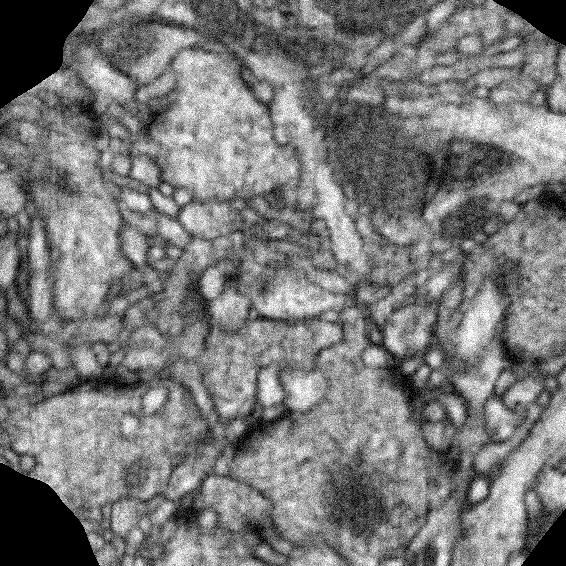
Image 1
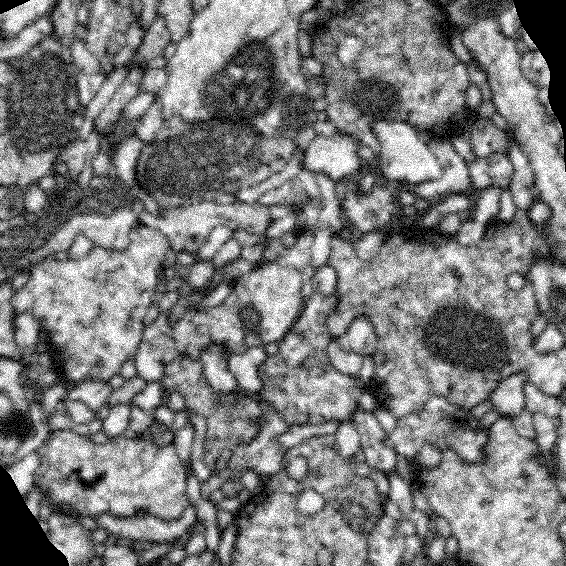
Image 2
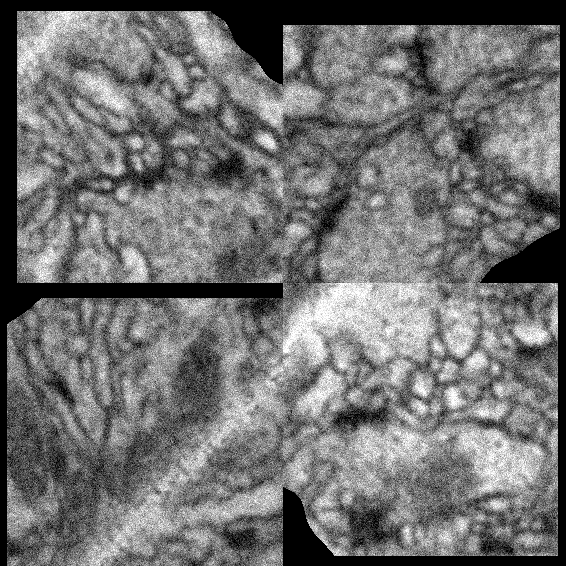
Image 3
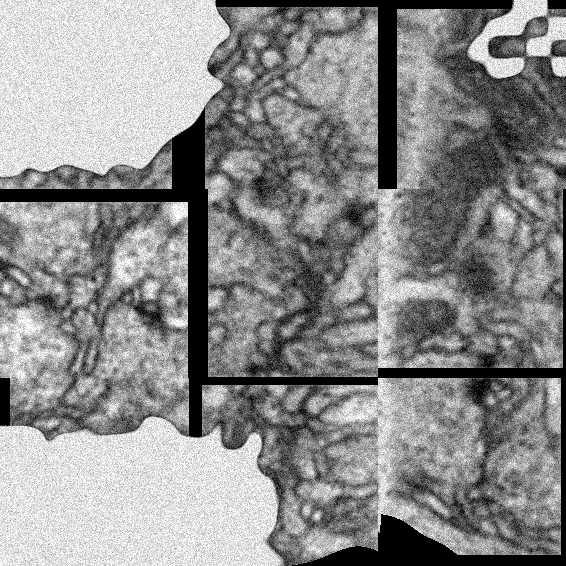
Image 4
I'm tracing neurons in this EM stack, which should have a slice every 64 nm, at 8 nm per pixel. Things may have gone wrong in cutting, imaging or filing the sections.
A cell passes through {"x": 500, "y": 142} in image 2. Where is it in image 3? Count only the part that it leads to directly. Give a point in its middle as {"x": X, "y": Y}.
{"x": 175, "y": 67}

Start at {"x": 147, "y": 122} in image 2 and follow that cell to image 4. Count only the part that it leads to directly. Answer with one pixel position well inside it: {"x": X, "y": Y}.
{"x": 503, "y": 223}

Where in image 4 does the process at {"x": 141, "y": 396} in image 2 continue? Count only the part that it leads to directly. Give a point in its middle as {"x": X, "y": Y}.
{"x": 254, "y": 112}

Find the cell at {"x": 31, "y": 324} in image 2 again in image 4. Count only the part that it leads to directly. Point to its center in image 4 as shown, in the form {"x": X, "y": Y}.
{"x": 333, "y": 20}

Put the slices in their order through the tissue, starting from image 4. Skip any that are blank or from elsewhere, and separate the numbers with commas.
4, 3, 1, 2

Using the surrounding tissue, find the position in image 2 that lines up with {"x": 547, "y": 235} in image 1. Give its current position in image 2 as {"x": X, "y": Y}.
{"x": 352, "y": 44}

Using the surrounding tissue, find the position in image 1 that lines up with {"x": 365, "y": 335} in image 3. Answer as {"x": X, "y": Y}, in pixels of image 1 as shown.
{"x": 178, "y": 113}

